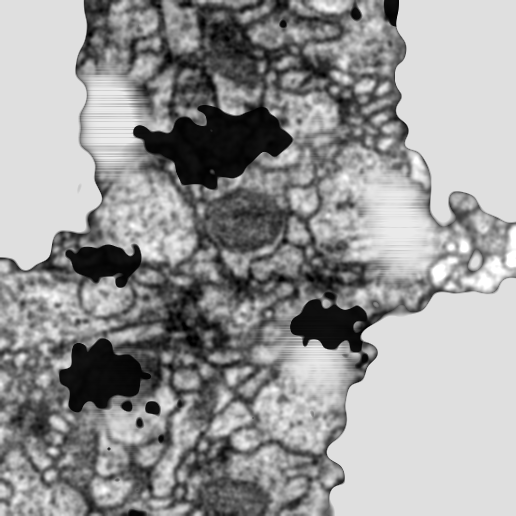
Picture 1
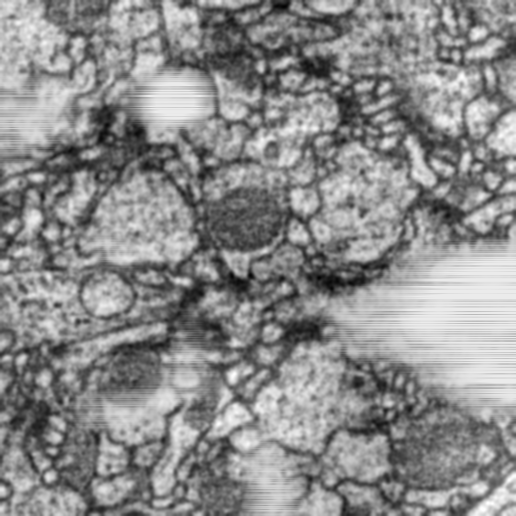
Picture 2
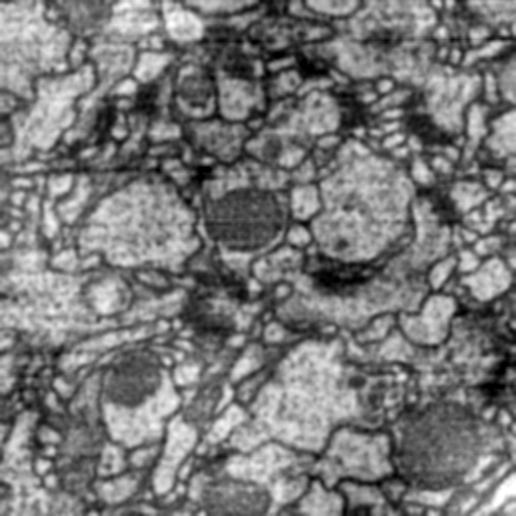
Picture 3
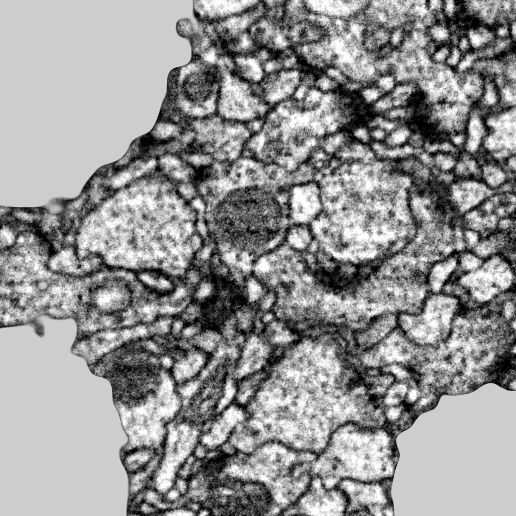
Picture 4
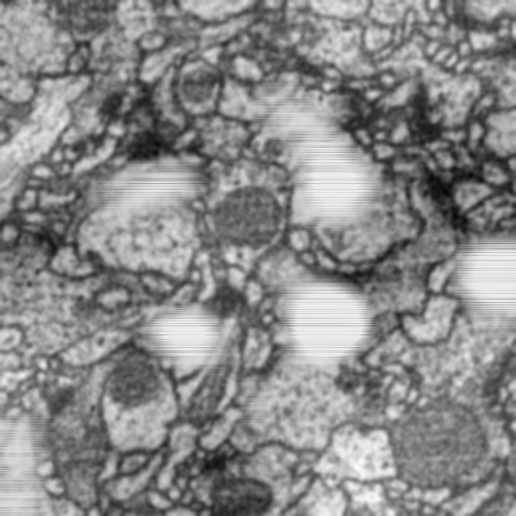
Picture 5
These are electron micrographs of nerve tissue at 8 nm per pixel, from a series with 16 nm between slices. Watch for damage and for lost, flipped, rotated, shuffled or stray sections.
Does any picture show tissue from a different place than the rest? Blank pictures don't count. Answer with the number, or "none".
none

